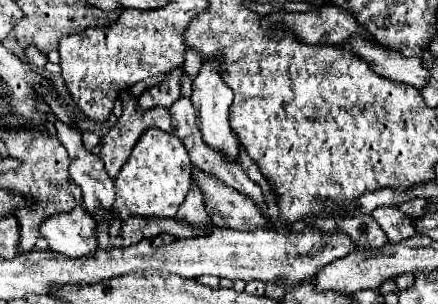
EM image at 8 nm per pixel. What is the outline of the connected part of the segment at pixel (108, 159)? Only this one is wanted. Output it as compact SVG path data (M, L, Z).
M121 92L119 96L123 98L123 114L99 142L99 148L101 148L99 158L103 160L105 170L113 180L117 178L133 146L137 144L137 140L147 128L157 126L161 130L175 132L169 110L153 108L153 110L143 112L137 104L137 98L133 98L129 92Z

